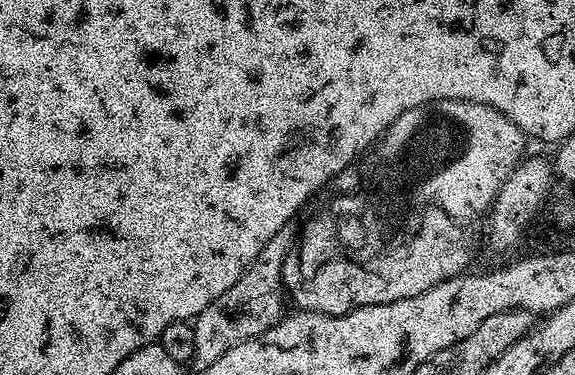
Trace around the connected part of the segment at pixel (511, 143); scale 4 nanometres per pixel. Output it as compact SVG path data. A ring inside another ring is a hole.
M449 100L449 111L455 112L459 120L467 120L471 128L471 152L467 157L459 160L457 170L445 182L441 182L441 202L445 214L458 222L466 222L474 216L486 213L495 203L499 195L499 187L503 185L508 174L524 159L523 143L525 137L505 114L493 110L493 106L485 106L481 102L468 100Z

